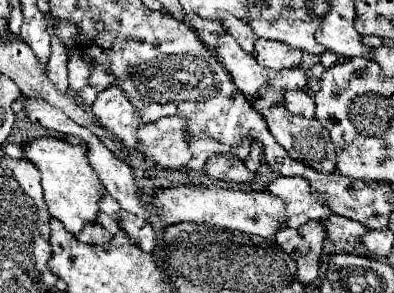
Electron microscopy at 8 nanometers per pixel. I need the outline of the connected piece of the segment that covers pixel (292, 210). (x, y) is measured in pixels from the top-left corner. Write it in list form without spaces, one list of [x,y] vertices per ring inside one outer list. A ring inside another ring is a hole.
[[[277,177],[265,187],[267,193],[277,195],[285,201],[287,207],[287,219],[283,221],[281,227],[301,227],[303,223],[317,219],[325,221],[327,215],[331,213],[329,207],[317,203],[311,197],[309,183],[303,181],[301,177]]]

